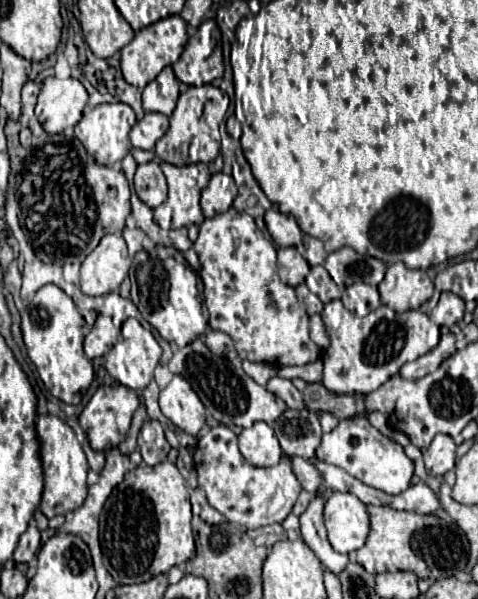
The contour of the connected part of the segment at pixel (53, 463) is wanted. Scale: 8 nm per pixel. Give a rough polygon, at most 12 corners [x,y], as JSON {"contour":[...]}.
{"contour":[[57,415],[35,423],[51,519],[83,505],[87,457]]}

